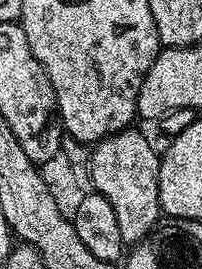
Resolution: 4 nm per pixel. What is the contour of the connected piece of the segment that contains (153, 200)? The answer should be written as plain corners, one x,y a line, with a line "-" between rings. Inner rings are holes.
130,127
100,139
94,146
89,167
96,192
108,199
115,209
121,240
134,245
151,233
161,217
158,172
160,154
136,128

